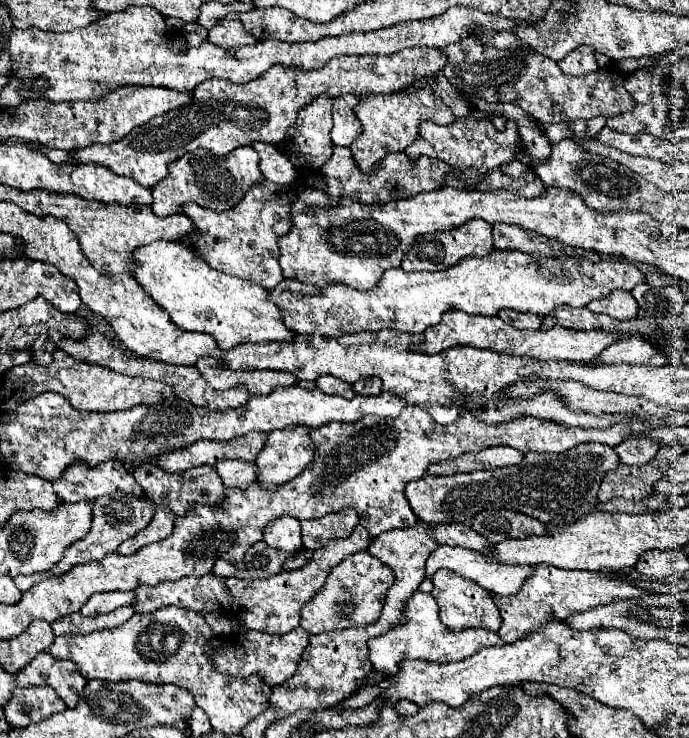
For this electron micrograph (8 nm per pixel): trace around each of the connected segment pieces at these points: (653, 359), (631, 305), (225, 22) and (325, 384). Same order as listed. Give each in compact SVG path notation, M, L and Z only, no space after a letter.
M639 335L631 337L621 337L617 343L607 347L601 357L599 365L619 365L619 363L629 363L629 365L667 365L671 357L665 353L659 353L651 341Z
M617 291L617 293L607 295L605 299L591 301L587 305L587 309L593 313L605 313L613 319L625 321L625 319L633 319L637 315L637 301L631 297L629 291Z
M229 13L227 17L217 21L217 25L209 31L209 41L223 49L235 49L235 47L253 45L257 42L251 33L245 31L241 19L235 13Z
M321 375L321 377L315 381L315 385L317 385L321 391L329 393L329 395L341 395L341 397L345 397L345 399L355 397L355 391L353 391L351 385L347 385L347 383L343 383L343 381L337 381L337 377L331 377L331 375Z

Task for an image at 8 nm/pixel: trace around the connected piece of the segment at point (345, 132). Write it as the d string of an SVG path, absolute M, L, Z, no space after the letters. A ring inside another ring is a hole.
M341 95L333 101L333 131L331 139L335 145L349 147L361 135L361 123L353 113L353 107L359 105L361 97L357 95Z

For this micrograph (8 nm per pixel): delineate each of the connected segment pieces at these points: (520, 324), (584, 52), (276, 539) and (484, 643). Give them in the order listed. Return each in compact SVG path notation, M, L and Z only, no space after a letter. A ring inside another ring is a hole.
M503 309L503 313L497 313L497 317L501 317L503 321L507 321L509 325L513 325L515 329L539 329L541 327L541 317L539 315L531 315L531 313L523 313L523 311L515 311L515 309Z
M577 47L573 49L565 59L559 61L559 67L563 73L569 73L569 75L587 75L587 73L595 73L599 67L597 67L597 61L595 61L595 55L593 55L593 47Z
M279 517L275 521L271 521L265 529L265 543L269 547L287 551L287 553L295 553L303 549L303 541L301 541L301 527L299 521L295 517Z
M417 591L415 595L409 597L407 607L405 607L405 625L393 627L391 631L369 639L369 661L375 669L381 673L397 673L397 665L403 659L423 659L423 661L433 661L433 663L451 663L451 661L461 661L475 651L491 645L503 645L505 641L495 633L485 627L465 627L461 631L453 631L445 627L439 619L439 609L435 599L429 593Z

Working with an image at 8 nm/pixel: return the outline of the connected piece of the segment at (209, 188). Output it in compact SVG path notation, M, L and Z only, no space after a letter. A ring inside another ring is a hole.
M237 147L225 157L219 157L205 149L197 149L169 165L169 175L151 189L153 191L151 209L157 217L175 215L181 211L185 203L197 203L199 207L213 211L227 211L245 197L247 189L261 181L263 173L259 169L259 155L255 153L253 147Z

